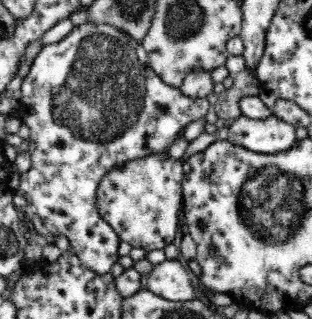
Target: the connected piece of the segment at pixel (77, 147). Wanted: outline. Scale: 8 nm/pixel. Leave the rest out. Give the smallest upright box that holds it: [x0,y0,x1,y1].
[16,21,214,275]

